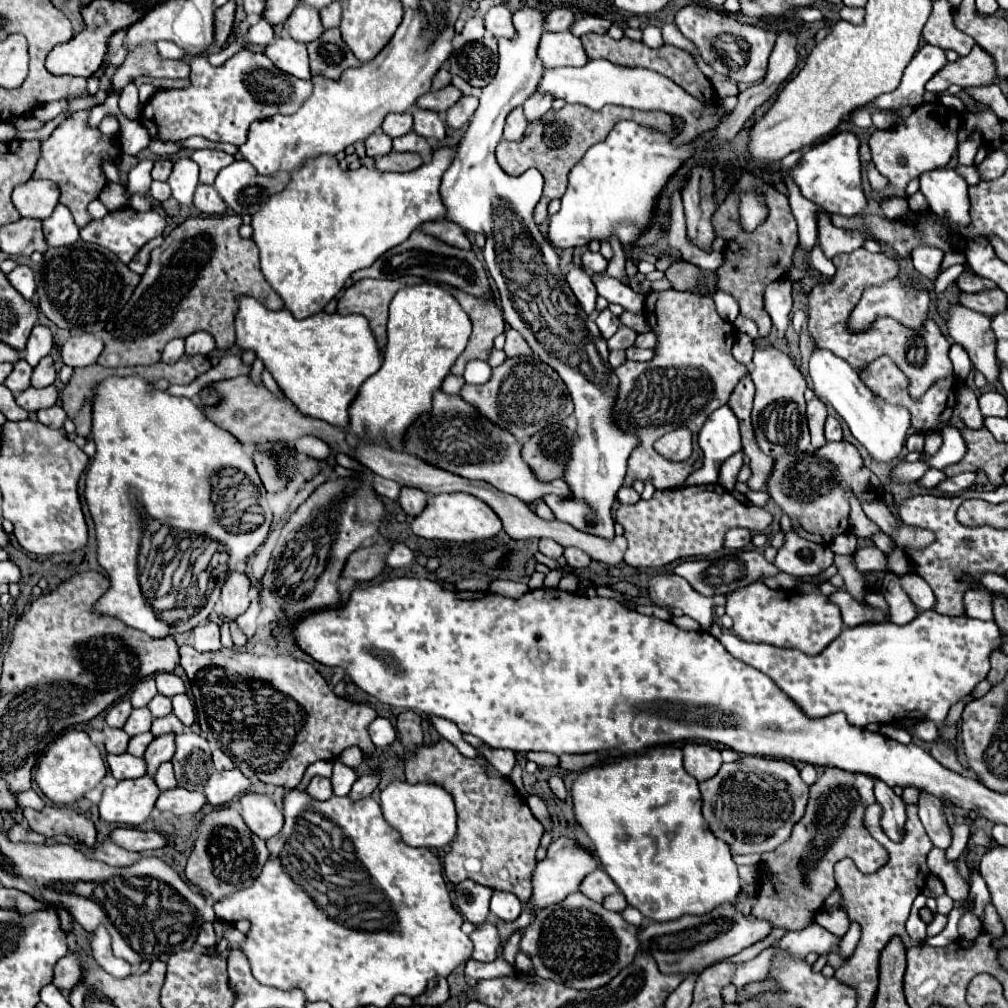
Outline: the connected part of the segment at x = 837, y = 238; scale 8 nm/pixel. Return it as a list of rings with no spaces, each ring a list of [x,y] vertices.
[[[828,213],[818,215],[818,247],[828,259],[832,259],[838,253],[852,253],[854,249],[862,247],[862,243],[864,235],[834,227]]]

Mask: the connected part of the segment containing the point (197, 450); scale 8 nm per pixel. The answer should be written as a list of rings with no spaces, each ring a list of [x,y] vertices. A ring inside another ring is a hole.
[[[106,379],[106,383],[98,387],[92,419],[96,455],[86,473],[84,497],[96,525],[98,563],[110,575],[110,589],[96,603],[96,611],[102,615],[114,615],[128,627],[154,637],[188,631],[192,621],[172,625],[162,623],[142,597],[136,561],[142,541],[142,523],[156,519],[178,531],[208,535],[226,545],[226,551],[230,553],[228,569],[236,569],[236,561],[248,559],[268,535],[268,531],[230,533],[236,531],[236,493],[238,501],[254,511],[254,515],[248,517],[254,519],[254,525],[256,515],[260,523],[260,511],[264,511],[264,505],[270,511],[268,499],[262,495],[264,487],[254,461],[234,435],[214,425],[190,399],[158,391],[144,379]]]

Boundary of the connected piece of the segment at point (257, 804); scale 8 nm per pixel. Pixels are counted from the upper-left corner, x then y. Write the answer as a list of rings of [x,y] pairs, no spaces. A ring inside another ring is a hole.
[[[246,793],[246,795],[242,795],[240,805],[242,805],[242,817],[244,817],[246,825],[260,839],[266,841],[282,829],[284,815],[268,795]]]

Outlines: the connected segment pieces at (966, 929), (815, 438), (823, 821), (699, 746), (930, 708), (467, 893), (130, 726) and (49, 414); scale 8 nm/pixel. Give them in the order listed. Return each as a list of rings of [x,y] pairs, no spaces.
[[[962,916],[958,925],[959,935],[966,941],[972,941],[980,935],[982,923],[976,916]]]
[[[816,397],[808,403],[808,427],[810,427],[810,435],[812,435],[812,447],[822,447],[826,443],[824,436],[824,424],[826,421],[826,405],[822,401],[818,401]]]
[[[826,767],[824,773],[818,777],[814,785],[810,785],[810,799],[804,817],[794,825],[794,831],[786,843],[776,847],[774,851],[762,855],[760,863],[760,879],[758,879],[758,895],[754,899],[752,917],[768,921],[772,929],[784,929],[784,931],[802,931],[810,925],[814,925],[814,915],[818,909],[822,909],[824,899],[834,891],[834,865],[844,859],[852,857],[854,863],[862,873],[872,873],[878,867],[882,867],[888,859],[886,849],[872,839],[868,831],[862,831],[862,813],[868,805],[872,805],[874,799],[874,779],[864,773],[852,773],[838,767]]]
[[[686,743],[684,751],[684,769],[696,777],[696,781],[706,781],[714,777],[722,765],[718,749],[712,749],[704,743]]]
[[[922,611],[908,625],[896,623],[866,623],[854,629],[844,629],[822,653],[816,657],[798,649],[778,649],[772,645],[756,645],[742,641],[734,633],[722,633],[722,645],[736,659],[756,667],[768,675],[778,689],[788,695],[810,719],[822,719],[830,713],[844,711],[848,723],[854,727],[866,727],[868,723],[894,723],[898,719],[934,721],[942,741],[954,741],[958,735],[956,723],[946,723],[952,705],[962,701],[974,691],[974,687],[986,679],[990,671],[990,651],[1002,645],[1000,629],[994,621],[980,621],[972,617],[948,617],[936,611]]]
[[[466,879],[464,883],[456,885],[454,903],[456,903],[458,911],[464,915],[464,919],[468,919],[474,925],[480,925],[486,921],[486,917],[490,913],[490,909],[488,909],[490,897],[492,897],[490,887]]]
[[[144,707],[144,709],[134,709],[132,711],[130,719],[124,725],[124,731],[130,737],[134,737],[134,735],[140,735],[140,733],[150,731],[150,727],[152,727],[152,713]]]
[[[52,405],[48,409],[38,411],[38,421],[52,429],[60,429],[64,425],[64,419],[66,419],[66,411],[60,405]]]

